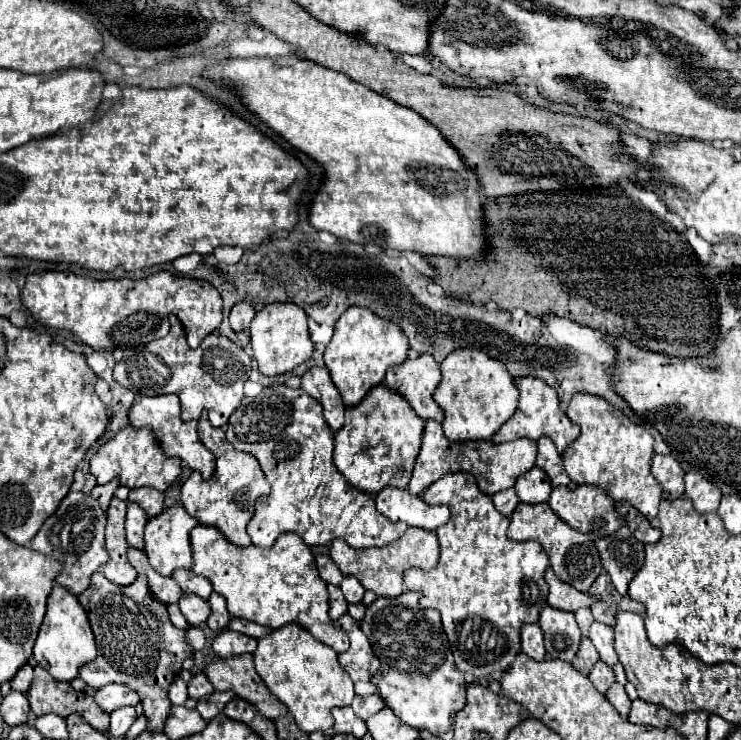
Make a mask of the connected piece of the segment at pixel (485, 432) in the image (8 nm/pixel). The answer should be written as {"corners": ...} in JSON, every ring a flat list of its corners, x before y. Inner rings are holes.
{"corners":[[456,349,440,365,442,381,434,391,434,401,444,411,444,435,454,441,486,441,516,411,518,389,506,367,478,349]]}

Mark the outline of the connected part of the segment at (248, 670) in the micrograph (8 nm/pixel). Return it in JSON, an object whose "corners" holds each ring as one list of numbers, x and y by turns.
{"corners":[[238,655,228,659,214,659,204,673,218,691,234,691,238,697,250,701,264,717,276,719,288,709,268,691,266,683,254,669,252,655]]}

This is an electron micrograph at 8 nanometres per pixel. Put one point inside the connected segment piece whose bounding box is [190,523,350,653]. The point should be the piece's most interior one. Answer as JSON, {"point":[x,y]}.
{"point":[272,587]}

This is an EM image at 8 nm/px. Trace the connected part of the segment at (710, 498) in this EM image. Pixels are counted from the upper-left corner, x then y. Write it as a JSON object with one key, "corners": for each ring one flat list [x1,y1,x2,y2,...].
{"corners":[[694,471,684,475,684,483,686,483,684,497,688,497,694,503,694,509,698,513,714,513,718,509,722,493,714,483,710,483,708,479]]}

